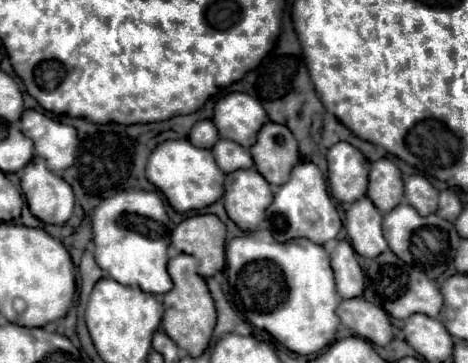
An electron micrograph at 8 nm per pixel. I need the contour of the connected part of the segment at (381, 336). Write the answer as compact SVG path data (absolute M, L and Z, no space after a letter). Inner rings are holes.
M363 297L341 301L341 305L337 307L337 315L341 323L355 335L375 345L387 345L393 339L389 315L379 305L369 303Z

